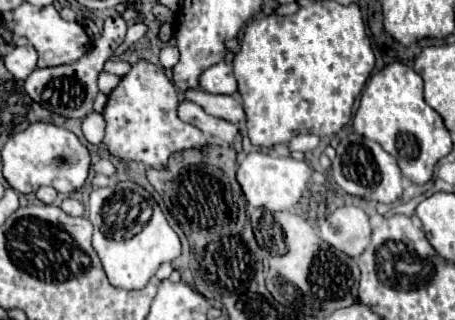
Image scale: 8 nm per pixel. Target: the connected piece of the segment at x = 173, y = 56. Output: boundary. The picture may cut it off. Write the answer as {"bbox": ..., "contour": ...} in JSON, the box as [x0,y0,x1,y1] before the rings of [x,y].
{"bbox":[159,46,179,68],"contour":[[[165,46],[159,54],[159,60],[161,60],[163,68],[173,68],[179,62],[179,48],[177,46]]]}

